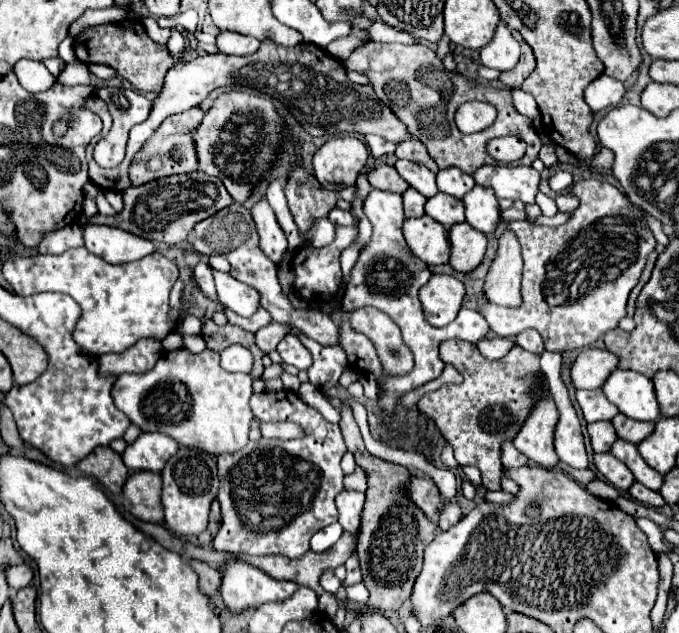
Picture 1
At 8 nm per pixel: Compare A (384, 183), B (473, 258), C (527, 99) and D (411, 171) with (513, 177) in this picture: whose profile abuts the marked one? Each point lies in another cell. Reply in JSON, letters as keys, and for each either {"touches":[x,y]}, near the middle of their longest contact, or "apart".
{"A":"apart","B":"apart","C":"apart","D":"apart"}

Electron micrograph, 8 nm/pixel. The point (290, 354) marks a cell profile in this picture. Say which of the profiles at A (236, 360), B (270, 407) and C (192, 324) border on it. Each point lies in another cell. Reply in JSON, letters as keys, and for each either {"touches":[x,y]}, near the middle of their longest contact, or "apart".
{"A":"apart","B":"apart","C":"apart"}

